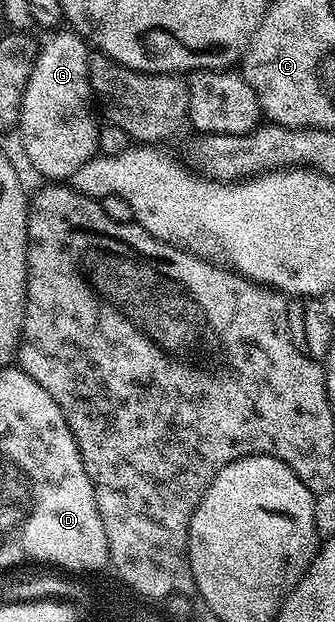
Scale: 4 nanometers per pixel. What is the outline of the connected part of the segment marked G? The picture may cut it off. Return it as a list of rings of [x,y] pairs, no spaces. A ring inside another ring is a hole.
[[[63,31],[50,35],[53,37],[39,49],[17,125],[30,159],[47,180],[70,179],[98,151],[100,127],[88,76],[91,50],[82,35]]]

